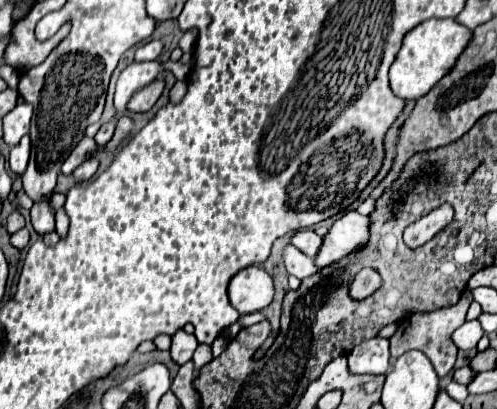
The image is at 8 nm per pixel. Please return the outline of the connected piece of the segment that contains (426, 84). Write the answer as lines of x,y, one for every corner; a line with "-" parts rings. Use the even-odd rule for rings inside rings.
441,18
441,20
425,20
411,28
405,38
403,46
389,70
389,82
395,96
403,100
417,100
423,94
427,94
455,64
459,58
459,52
469,44
471,32
457,24
453,18

